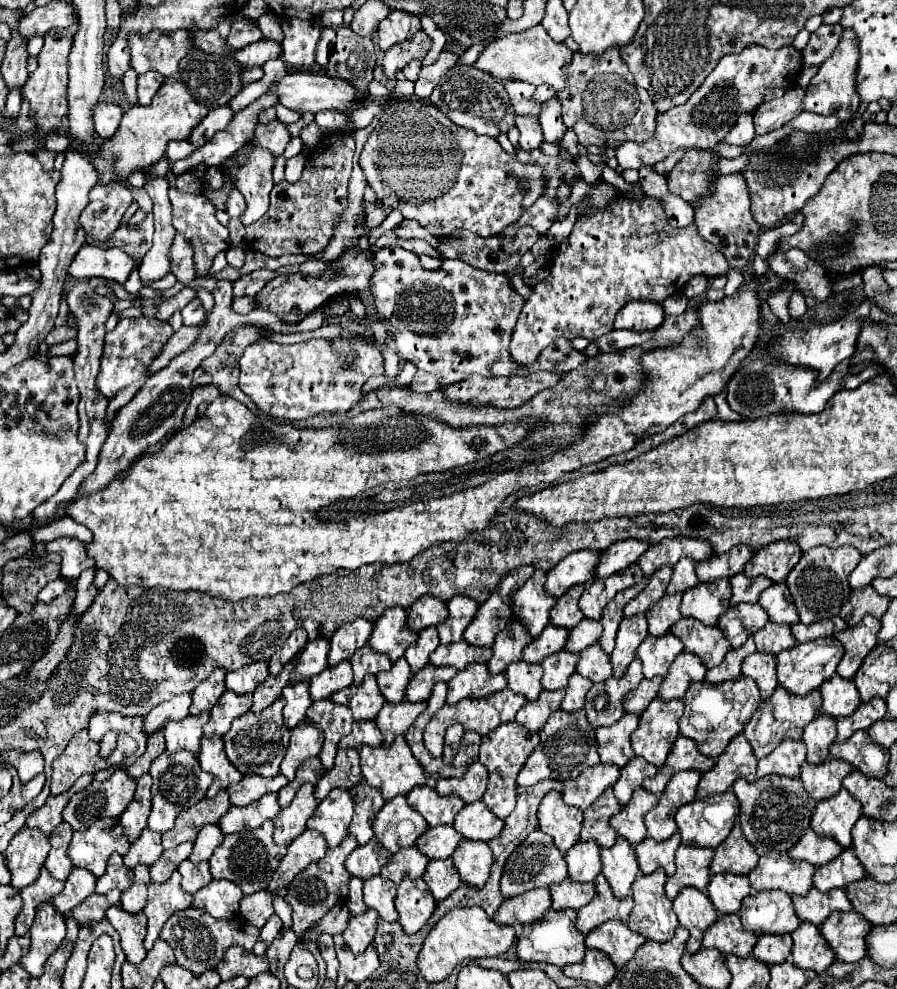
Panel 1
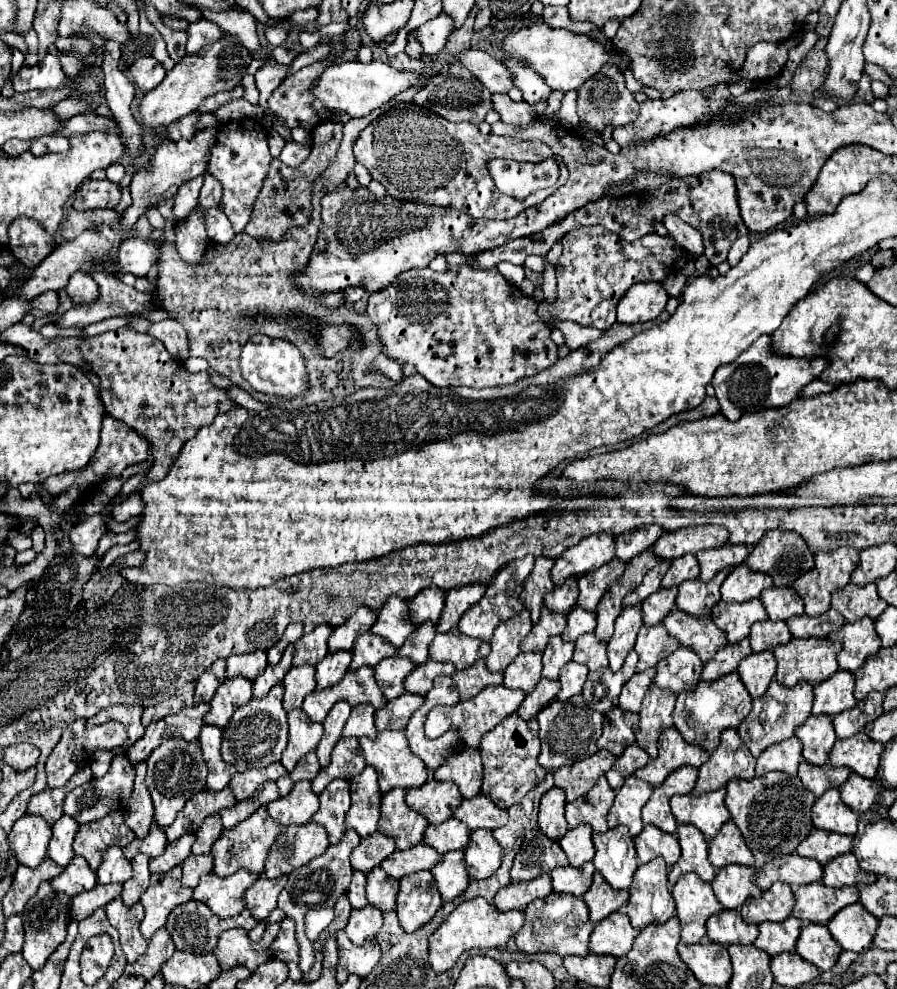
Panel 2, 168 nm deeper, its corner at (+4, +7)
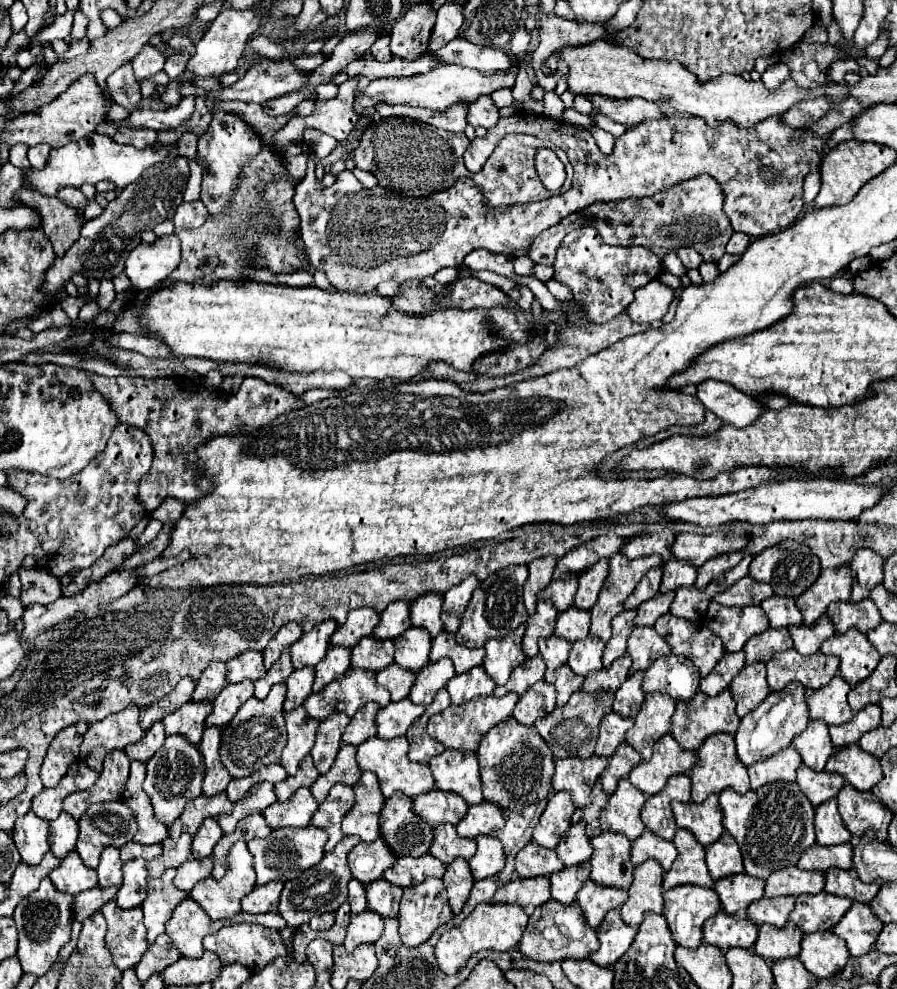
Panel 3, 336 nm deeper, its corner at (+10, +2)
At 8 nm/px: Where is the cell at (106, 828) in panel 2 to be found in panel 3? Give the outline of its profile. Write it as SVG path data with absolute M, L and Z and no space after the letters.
M120 800L114 802L100 802L100 804L92 804L88 808L88 812L84 812L84 816L78 820L80 824L80 836L76 842L76 852L80 854L82 862L88 868L96 868L100 854L106 846L116 846L122 848L126 842L130 842L134 838L134 834L138 832L138 824L136 824L136 816L134 812Z

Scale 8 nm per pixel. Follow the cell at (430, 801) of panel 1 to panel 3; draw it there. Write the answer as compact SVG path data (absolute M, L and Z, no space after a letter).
M444 790L420 794L418 798L414 798L414 808L416 808L414 812L430 826L440 826L448 822L456 826L468 812L468 804L464 798Z

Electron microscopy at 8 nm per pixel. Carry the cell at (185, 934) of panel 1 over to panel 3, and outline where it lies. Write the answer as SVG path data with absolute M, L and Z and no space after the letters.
M186 898L176 906L166 934L186 958L200 958L204 950L202 938L212 934L212 920L192 898Z

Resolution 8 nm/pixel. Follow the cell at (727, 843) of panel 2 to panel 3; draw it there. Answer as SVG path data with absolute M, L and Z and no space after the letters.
M724 832L714 844L706 846L706 864L712 880L720 880L744 872L740 848L728 832Z

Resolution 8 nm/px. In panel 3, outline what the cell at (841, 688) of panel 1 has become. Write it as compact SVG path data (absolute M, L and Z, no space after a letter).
M834 676L832 682L816 692L806 700L810 718L822 720L828 726L830 724L846 724L852 720L854 712L846 702L846 696L850 692L850 684L842 676Z

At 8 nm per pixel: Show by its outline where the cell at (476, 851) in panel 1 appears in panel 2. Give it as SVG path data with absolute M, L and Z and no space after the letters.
M478 829L470 833L468 845L464 849L466 871L470 879L486 879L500 867L502 851L500 845L494 841L488 829Z

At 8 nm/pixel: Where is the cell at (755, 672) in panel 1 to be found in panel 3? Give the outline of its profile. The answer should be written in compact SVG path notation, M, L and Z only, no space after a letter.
M762 662L748 664L740 676L736 676L730 684L730 692L736 702L736 712L740 718L744 718L752 708L756 708L768 694L768 682L766 682L766 668Z

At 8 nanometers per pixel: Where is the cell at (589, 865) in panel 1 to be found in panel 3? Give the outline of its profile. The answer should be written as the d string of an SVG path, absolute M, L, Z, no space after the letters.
M576 822L568 828L566 836L556 846L556 854L566 866L576 866L590 860L592 846L584 832L584 822Z

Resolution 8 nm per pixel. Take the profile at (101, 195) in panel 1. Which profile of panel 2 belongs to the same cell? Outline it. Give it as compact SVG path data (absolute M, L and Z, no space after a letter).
M88 179L80 185L74 195L74 209L76 211L90 211L90 209L114 209L120 203L120 185L108 179Z

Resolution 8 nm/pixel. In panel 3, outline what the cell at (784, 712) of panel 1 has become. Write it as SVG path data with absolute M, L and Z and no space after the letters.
M790 682L780 692L772 692L756 710L752 710L748 716L740 720L740 726L736 732L736 750L744 766L750 766L754 762L774 756L776 752L788 748L794 736L804 732L808 724L808 706L806 706L804 694L806 694L806 688L802 684Z

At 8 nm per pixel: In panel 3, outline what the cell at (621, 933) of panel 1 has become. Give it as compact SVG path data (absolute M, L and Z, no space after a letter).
M610 910L596 932L600 938L600 948L590 956L590 960L600 966L612 966L632 944L638 928L624 924L618 910Z

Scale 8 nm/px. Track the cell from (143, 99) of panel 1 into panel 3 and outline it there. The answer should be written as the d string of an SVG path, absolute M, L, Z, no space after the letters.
M146 44L142 48L142 52L132 60L136 80L144 80L144 78L150 78L156 72L160 72L164 66L164 60L166 60L166 56L162 52L158 52L154 46Z

